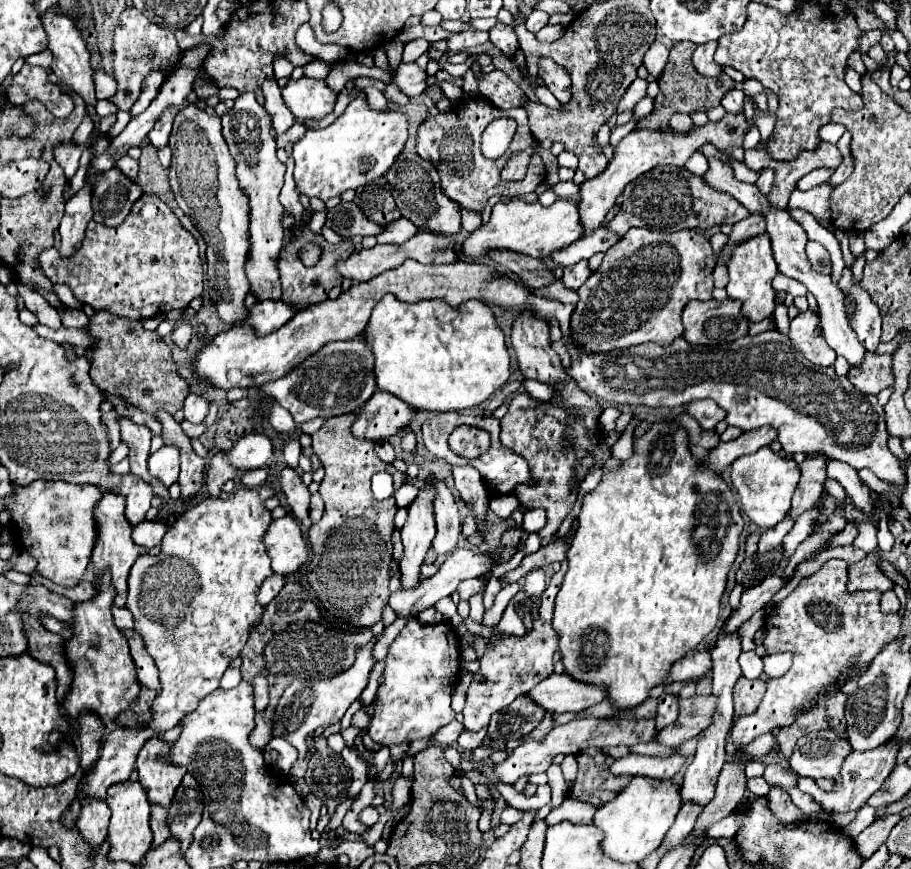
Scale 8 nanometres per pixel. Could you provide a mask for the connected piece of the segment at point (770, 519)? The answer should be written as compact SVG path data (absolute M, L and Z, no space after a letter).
M762 446L754 454L740 456L736 462L732 462L732 484L738 490L742 508L746 516L764 530L776 526L786 518L798 480L800 480L798 464L792 458L788 460L782 454L772 452L770 446Z

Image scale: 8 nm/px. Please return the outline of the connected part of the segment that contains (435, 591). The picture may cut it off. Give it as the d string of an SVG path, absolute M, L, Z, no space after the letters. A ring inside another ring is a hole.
M502 548L498 550L496 556L476 554L476 552L472 552L472 550L452 550L452 552L448 554L448 558L444 560L444 564L440 566L440 570L438 570L432 578L424 578L424 580L418 584L416 590L406 590L406 592L400 592L400 590L398 590L398 592L392 592L390 598L388 598L388 604L392 606L392 610L394 610L398 616L406 616L406 614L410 614L410 612L422 612L424 608L434 606L438 600L442 600L442 598L454 594L456 586L458 586L462 580L466 580L466 578L478 578L478 576L486 574L488 568L496 566L496 560L498 560L500 554L502 554Z

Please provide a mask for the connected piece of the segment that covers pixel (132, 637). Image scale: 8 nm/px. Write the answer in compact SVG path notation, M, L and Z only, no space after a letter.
M122 630L122 634L128 640L130 656L132 656L134 664L136 664L138 680L142 682L142 686L148 686L148 688L160 692L160 682L156 678L156 666L152 662L152 656L146 652L146 648L142 644L142 636L136 630Z

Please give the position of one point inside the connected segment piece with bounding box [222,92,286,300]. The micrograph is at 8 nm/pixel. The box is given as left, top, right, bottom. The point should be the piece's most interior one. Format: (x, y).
(247, 127)

